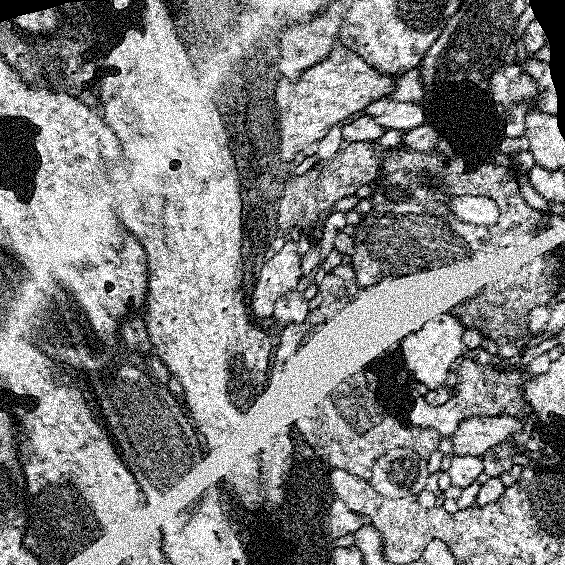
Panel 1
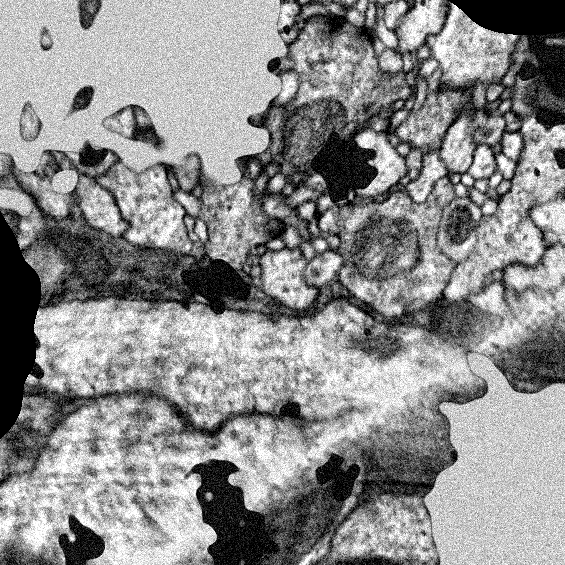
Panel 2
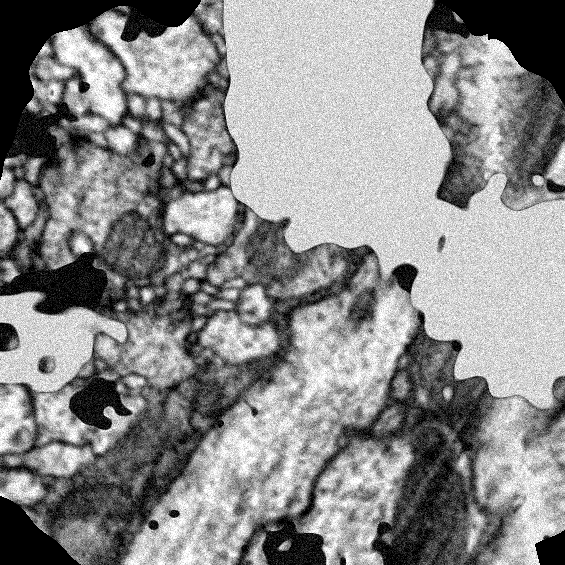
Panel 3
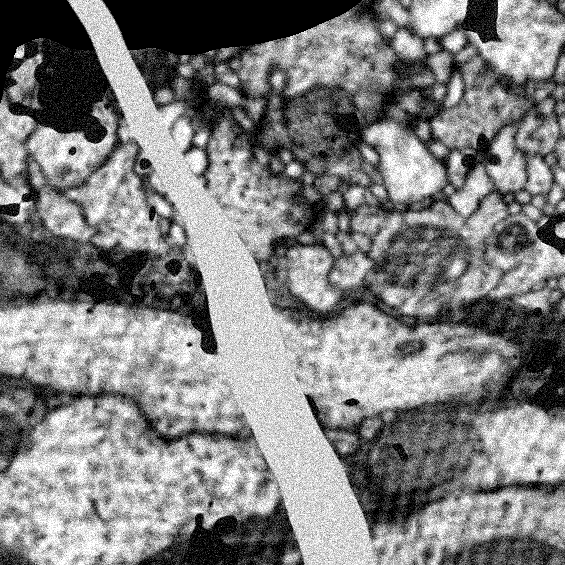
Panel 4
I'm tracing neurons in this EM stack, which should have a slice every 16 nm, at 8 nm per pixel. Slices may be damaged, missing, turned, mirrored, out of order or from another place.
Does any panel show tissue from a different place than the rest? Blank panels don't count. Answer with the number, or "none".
none

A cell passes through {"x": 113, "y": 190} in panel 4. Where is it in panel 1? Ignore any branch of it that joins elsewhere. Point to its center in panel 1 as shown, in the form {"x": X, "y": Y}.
{"x": 338, "y": 88}

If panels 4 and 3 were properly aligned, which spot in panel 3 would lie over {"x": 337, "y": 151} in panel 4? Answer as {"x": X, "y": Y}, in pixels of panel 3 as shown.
{"x": 161, "y": 256}

